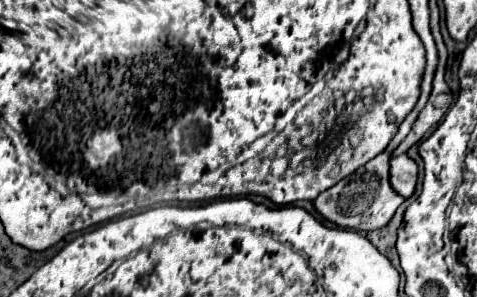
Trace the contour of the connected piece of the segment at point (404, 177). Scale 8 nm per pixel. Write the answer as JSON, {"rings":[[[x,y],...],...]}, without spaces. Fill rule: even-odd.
{"rings":[[[407,154],[395,156],[391,160],[393,188],[397,188],[397,192],[401,192],[401,196],[409,198],[413,194],[415,184],[417,184],[417,174],[419,174],[419,168],[417,168],[415,160],[411,160]]]}

